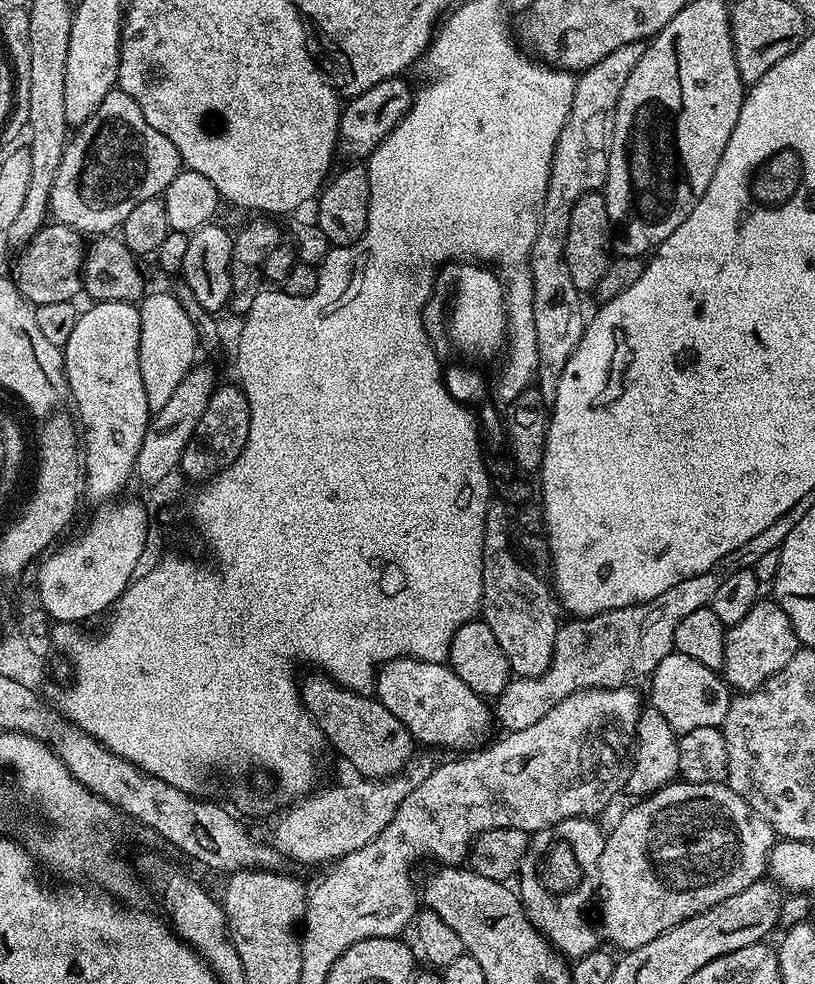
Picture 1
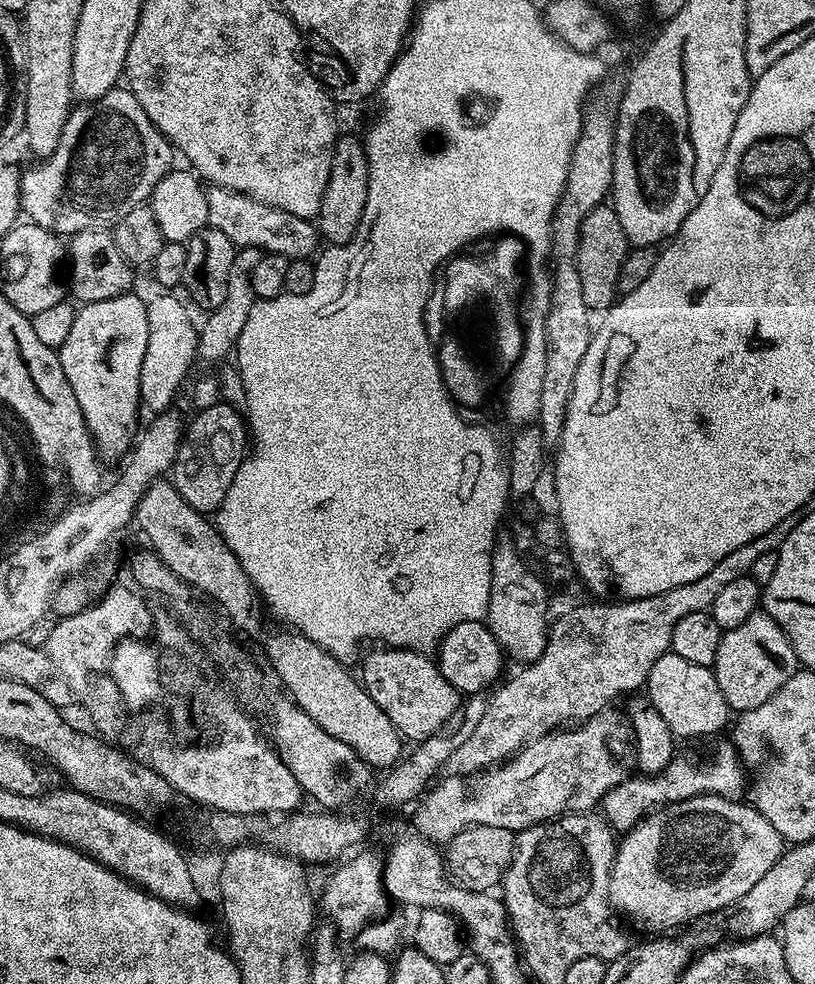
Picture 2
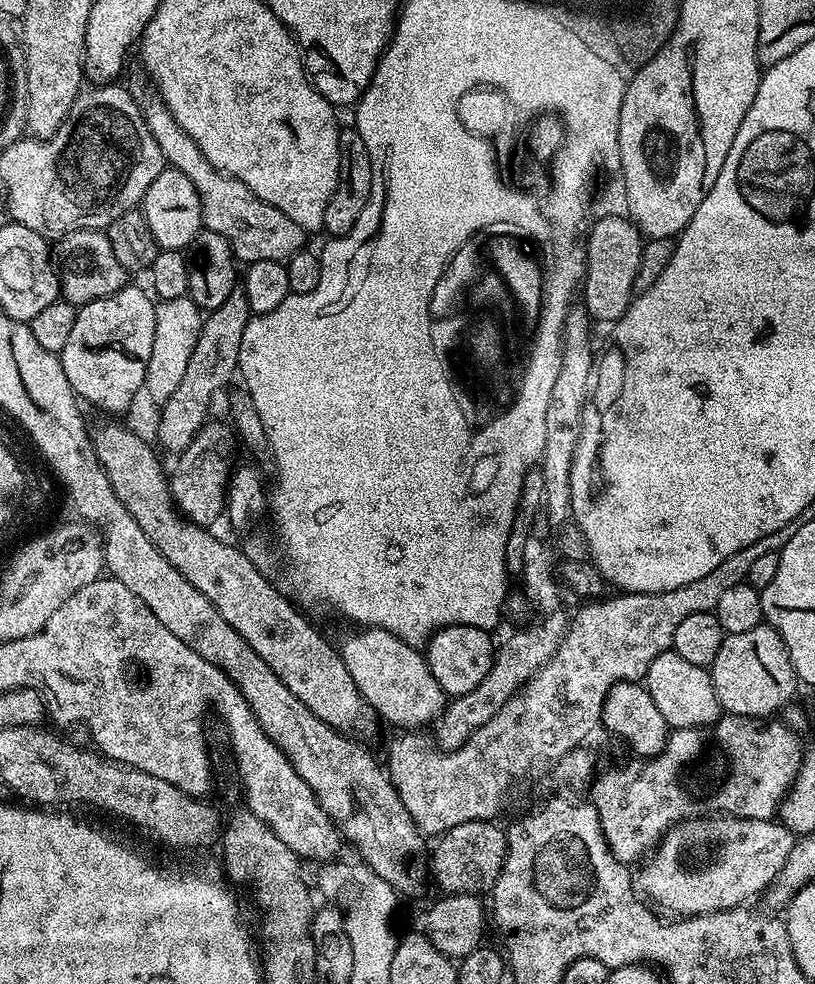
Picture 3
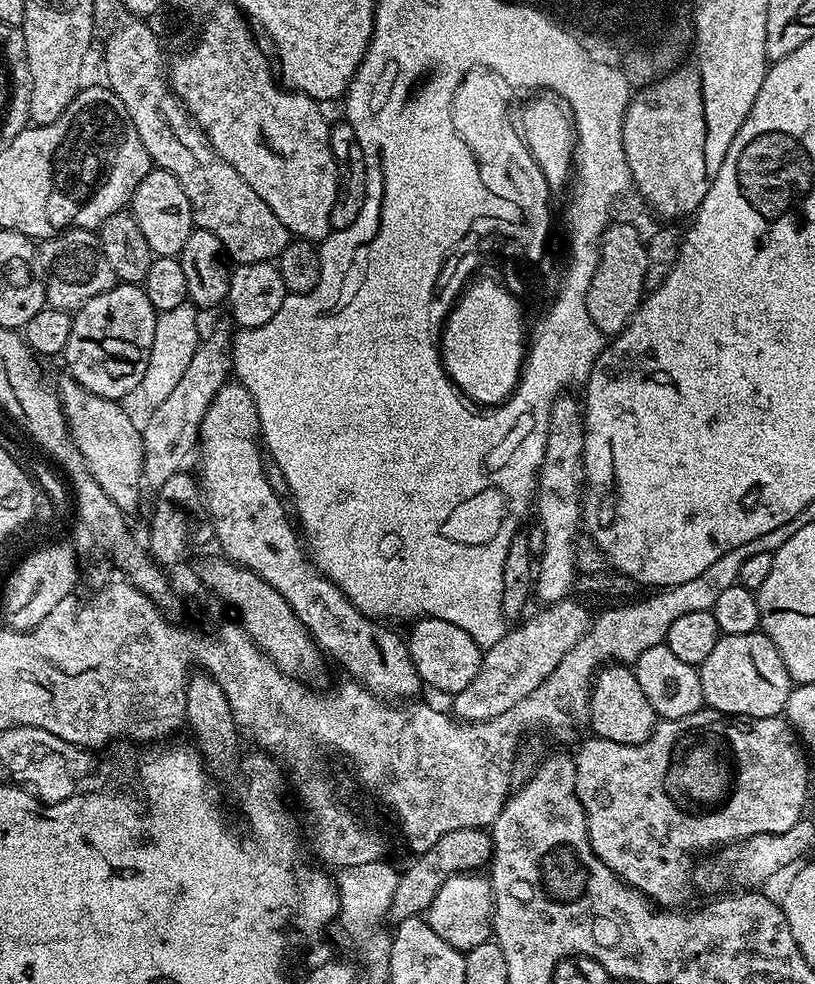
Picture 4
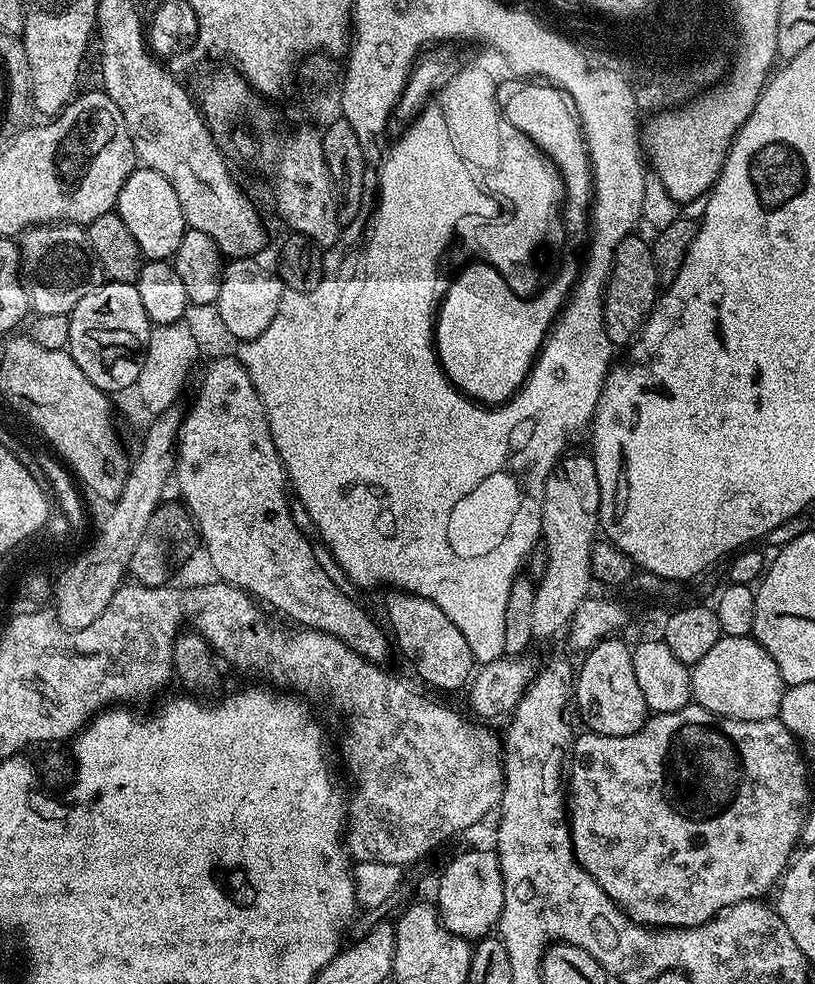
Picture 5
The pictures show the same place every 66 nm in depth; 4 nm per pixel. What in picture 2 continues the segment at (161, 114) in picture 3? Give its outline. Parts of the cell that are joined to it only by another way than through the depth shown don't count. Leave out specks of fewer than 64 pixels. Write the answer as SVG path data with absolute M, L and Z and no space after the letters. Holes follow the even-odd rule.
M212 186L207 189L206 214L207 227L222 230L222 234L226 234L226 238L230 238L230 242L236 245L237 249L259 248L265 253L282 254L287 256L289 261L294 261L315 257L322 244L317 225L311 219L298 214L286 214L286 210L266 206L229 188Z

